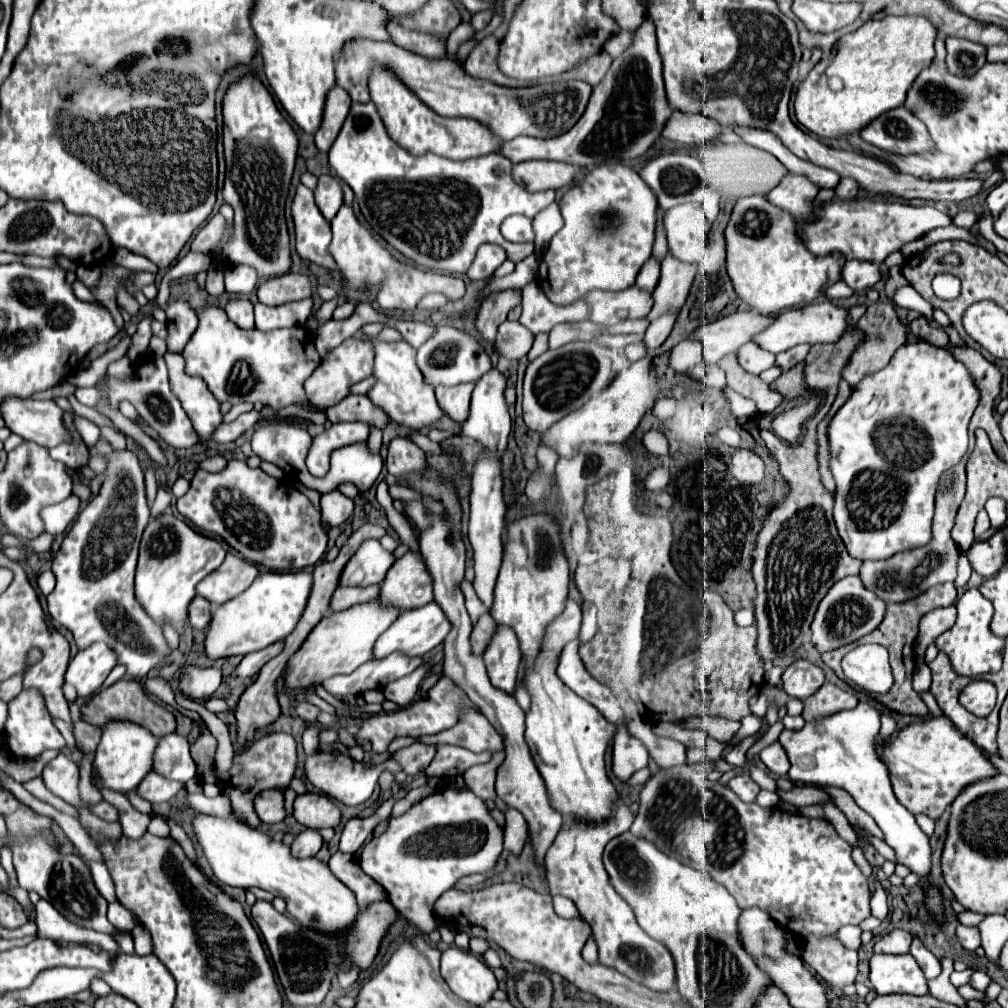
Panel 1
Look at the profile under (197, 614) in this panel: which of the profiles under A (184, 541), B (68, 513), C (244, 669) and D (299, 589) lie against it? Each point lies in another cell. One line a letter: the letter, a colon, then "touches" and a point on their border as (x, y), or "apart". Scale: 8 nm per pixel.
A: touches (187, 607)
B: apart
C: apart
D: touches (210, 620)

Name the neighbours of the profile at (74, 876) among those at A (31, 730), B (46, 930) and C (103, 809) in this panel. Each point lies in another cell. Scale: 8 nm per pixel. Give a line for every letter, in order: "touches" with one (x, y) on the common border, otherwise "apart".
A: apart
B: touches (71, 921)
C: apart

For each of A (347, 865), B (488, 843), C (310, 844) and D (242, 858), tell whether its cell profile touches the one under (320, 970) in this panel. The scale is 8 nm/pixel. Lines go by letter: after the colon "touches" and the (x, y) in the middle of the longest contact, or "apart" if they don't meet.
A: touches (372, 902)
B: touches (393, 905)
C: apart
D: touches (320, 932)

